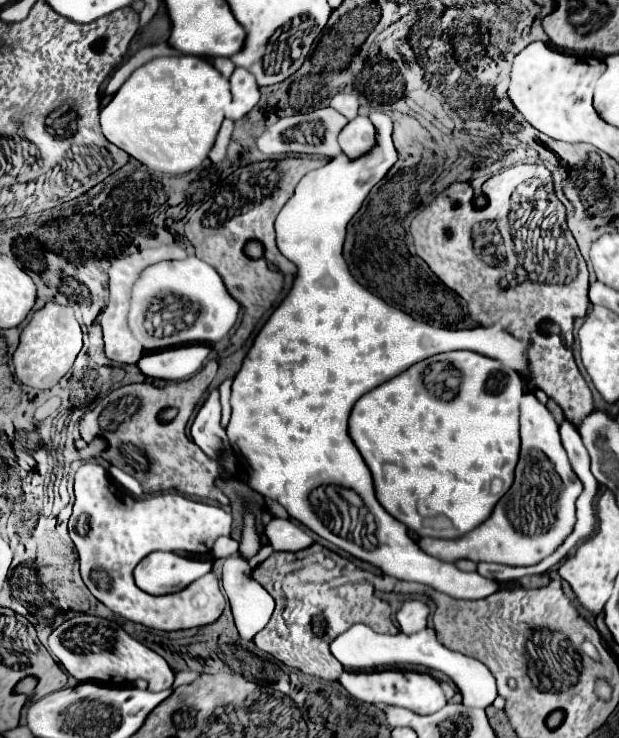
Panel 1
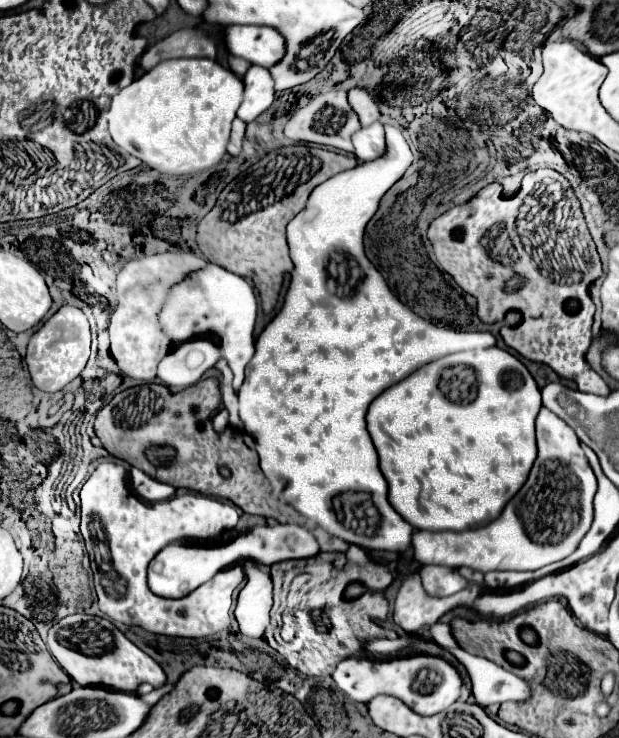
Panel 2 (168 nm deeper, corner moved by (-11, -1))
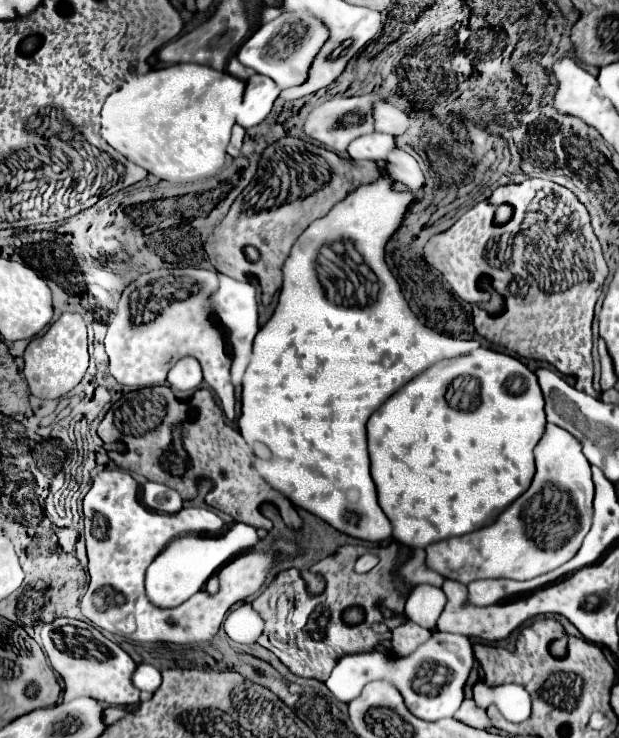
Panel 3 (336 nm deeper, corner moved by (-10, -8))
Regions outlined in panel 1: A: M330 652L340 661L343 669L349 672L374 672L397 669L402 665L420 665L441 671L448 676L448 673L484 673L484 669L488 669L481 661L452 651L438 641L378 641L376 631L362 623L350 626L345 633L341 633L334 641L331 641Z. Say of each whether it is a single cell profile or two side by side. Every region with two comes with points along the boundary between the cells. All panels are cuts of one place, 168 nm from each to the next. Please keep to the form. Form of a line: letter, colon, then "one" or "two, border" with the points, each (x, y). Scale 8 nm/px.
A: one

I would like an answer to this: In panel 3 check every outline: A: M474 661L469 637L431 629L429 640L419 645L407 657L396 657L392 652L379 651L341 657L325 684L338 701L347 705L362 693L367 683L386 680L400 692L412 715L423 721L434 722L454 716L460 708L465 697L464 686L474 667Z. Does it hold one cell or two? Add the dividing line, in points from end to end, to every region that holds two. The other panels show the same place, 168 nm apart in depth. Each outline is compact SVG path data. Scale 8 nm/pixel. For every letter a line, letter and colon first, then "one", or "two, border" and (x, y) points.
A: one

